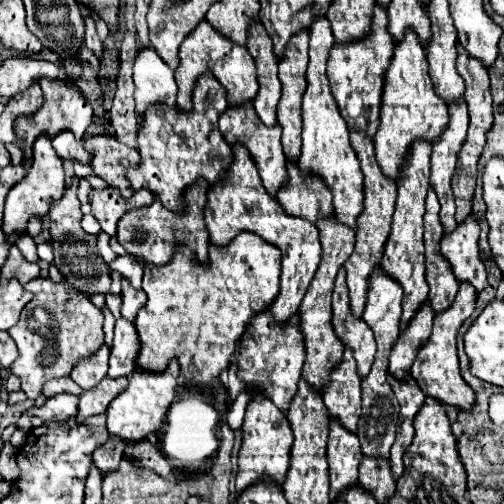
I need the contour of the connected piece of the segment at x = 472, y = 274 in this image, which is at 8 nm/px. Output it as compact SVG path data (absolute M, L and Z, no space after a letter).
M473 214L441 238L441 254L451 262L457 280L471 282L477 292L487 286L487 272L479 252L479 222Z

